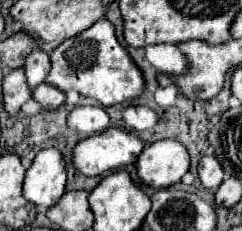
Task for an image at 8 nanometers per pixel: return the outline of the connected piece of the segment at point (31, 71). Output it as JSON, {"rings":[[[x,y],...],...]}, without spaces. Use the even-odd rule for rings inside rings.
{"rings":[[[35,50],[27,56],[25,62],[25,70],[27,70],[27,82],[31,88],[35,88],[37,84],[41,84],[45,80],[45,76],[51,70],[51,58],[47,52],[43,50]]]}

